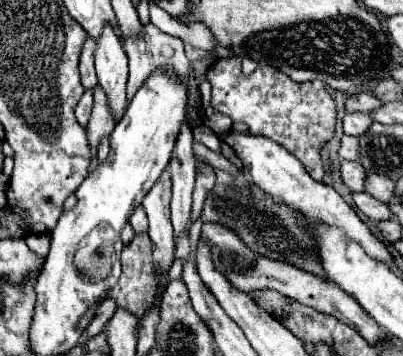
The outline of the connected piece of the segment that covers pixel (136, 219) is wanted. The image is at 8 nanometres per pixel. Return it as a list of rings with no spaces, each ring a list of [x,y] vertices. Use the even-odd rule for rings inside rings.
[[[137,207],[129,219],[129,223],[133,225],[135,233],[141,233],[141,231],[147,231],[147,215],[143,211],[143,207]]]

